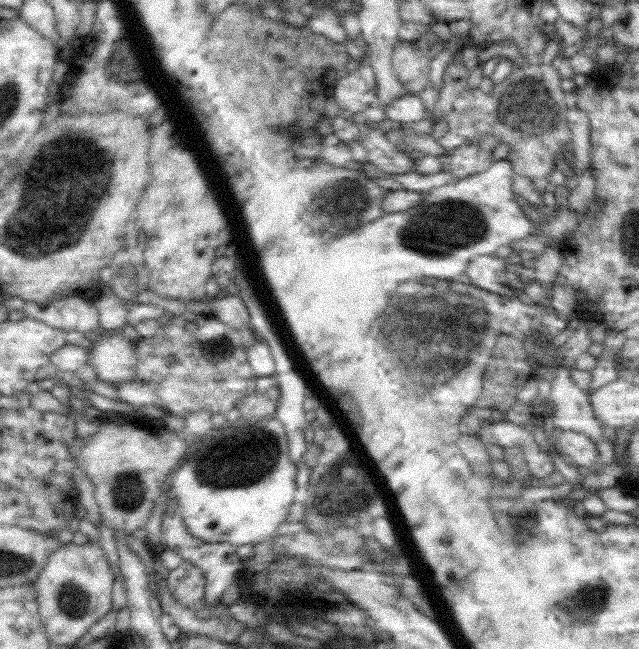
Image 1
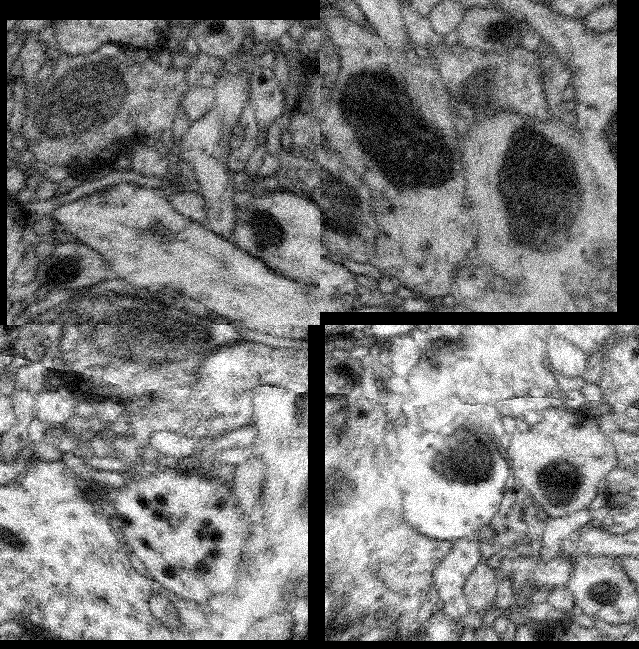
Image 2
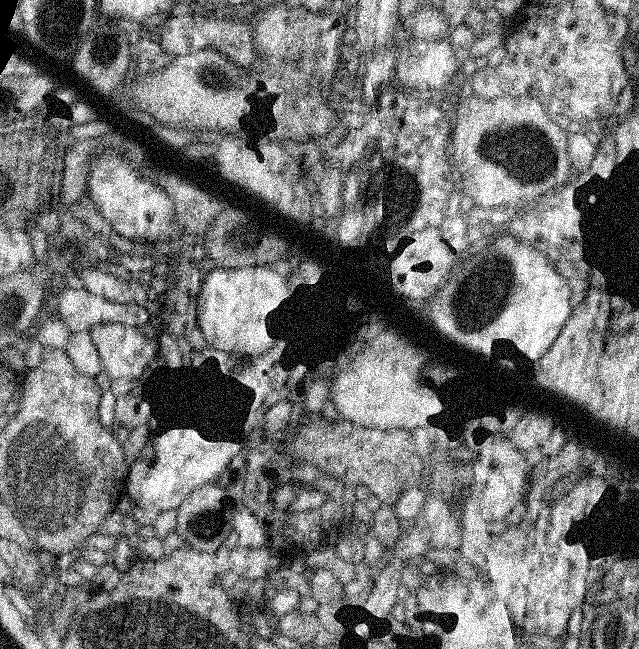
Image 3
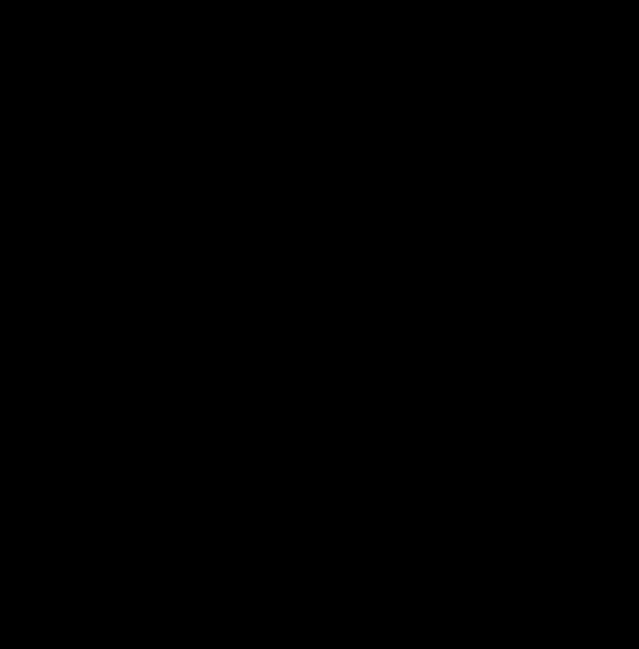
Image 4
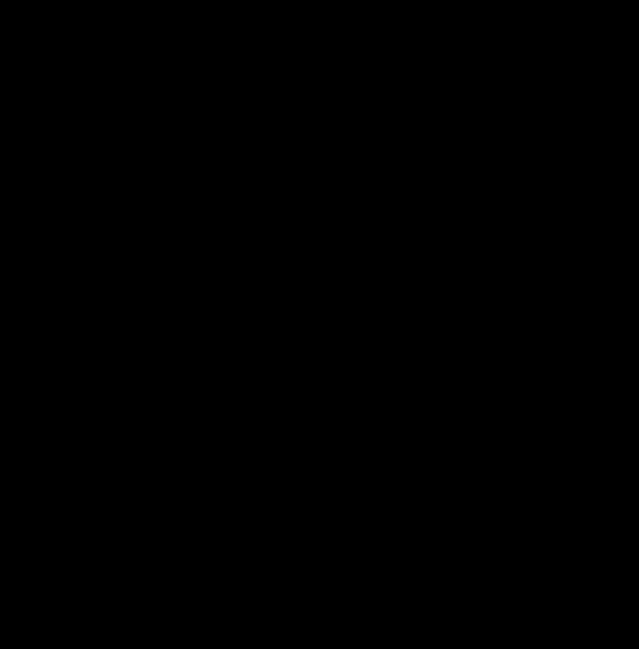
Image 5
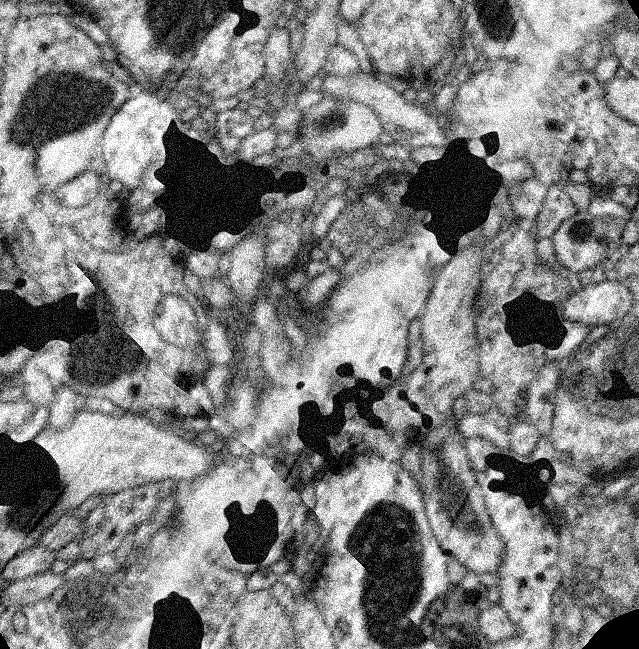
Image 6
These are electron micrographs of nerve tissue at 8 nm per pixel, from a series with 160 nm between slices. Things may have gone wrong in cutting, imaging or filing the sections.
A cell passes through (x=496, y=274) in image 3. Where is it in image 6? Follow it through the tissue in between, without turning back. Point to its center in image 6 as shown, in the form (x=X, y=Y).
(x=143, y=144)

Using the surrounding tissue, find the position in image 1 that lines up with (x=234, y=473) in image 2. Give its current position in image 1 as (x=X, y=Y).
(x=392, y=456)

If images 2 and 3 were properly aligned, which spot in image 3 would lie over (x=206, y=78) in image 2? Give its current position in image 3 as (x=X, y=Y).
(x=55, y=333)

